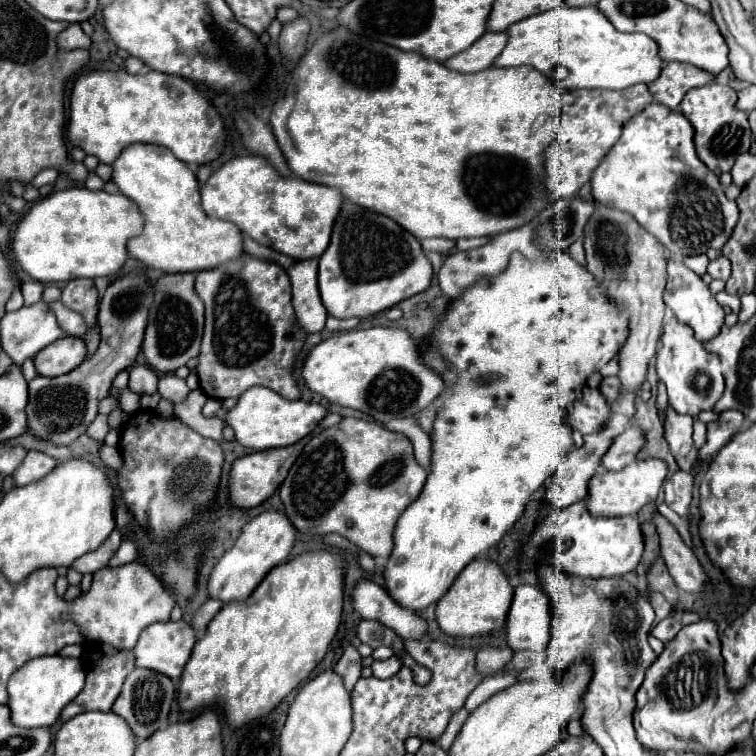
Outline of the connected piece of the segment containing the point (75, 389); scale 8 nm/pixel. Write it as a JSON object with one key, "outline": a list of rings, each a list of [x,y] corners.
{"outline":[[[132,273],[122,279],[116,279],[104,293],[98,313],[100,325],[100,347],[94,355],[88,355],[82,365],[74,371],[60,377],[36,377],[28,383],[28,431],[52,445],[70,445],[98,415],[98,405],[104,397],[108,397],[114,377],[128,369],[136,361],[140,353],[140,343],[144,339],[144,329],[148,321],[148,309],[152,305],[154,289],[146,281],[144,275]]]}

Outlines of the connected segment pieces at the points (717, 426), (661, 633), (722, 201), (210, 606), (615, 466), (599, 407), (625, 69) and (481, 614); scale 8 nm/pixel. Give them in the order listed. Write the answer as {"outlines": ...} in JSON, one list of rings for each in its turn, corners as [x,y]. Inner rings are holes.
{"outlines":[[[[724,411],[716,423],[708,423],[708,443],[700,449],[700,459],[712,459],[744,425],[746,417],[740,411]]],[[[668,615],[666,619],[662,619],[654,629],[652,629],[652,635],[658,637],[660,641],[670,641],[676,637],[676,633],[682,629],[682,623],[676,615]]],[[[660,103],[646,105],[644,111],[634,115],[624,125],[622,137],[592,175],[592,195],[598,203],[630,213],[646,231],[660,239],[660,243],[670,253],[682,257],[706,253],[708,247],[722,249],[730,239],[740,215],[736,203],[724,195],[720,179],[712,171],[708,171],[708,167],[704,167],[700,157],[696,155],[694,127],[682,113],[672,111]]],[[[208,599],[208,601],[198,609],[198,613],[196,613],[196,615],[194,615],[194,619],[192,619],[192,625],[194,625],[194,629],[196,629],[198,637],[202,637],[202,635],[204,635],[206,625],[214,619],[214,615],[222,609],[222,605],[224,605],[224,603],[220,603],[218,599]]],[[[628,427],[624,433],[618,435],[616,441],[612,441],[610,451],[604,453],[602,467],[608,471],[618,471],[618,469],[626,467],[628,463],[632,463],[636,459],[642,445],[644,445],[642,431]]],[[[584,387],[582,399],[568,407],[568,421],[582,435],[600,431],[600,427],[608,423],[608,415],[612,415],[608,401],[604,395],[600,395],[598,389],[592,387]]],[[[556,7],[546,13],[538,13],[518,21],[506,29],[508,43],[494,61],[496,67],[530,65],[558,83],[562,89],[624,89],[634,83],[648,83],[660,75],[662,61],[658,57],[656,43],[644,33],[620,33],[608,23],[608,19],[596,7]]],[[[474,559],[456,577],[456,583],[452,583],[448,595],[444,595],[440,603],[436,603],[436,621],[440,629],[450,637],[472,639],[472,637],[492,635],[504,629],[504,619],[508,615],[512,595],[514,589],[496,563],[486,559]]]]}

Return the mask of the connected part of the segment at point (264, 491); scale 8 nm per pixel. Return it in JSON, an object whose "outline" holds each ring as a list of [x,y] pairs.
{"outline":[[[290,445],[290,447],[250,453],[250,455],[236,459],[230,469],[230,475],[228,475],[228,503],[230,503],[230,507],[246,509],[246,507],[258,507],[260,503],[264,503],[286,479],[288,469],[292,467],[292,463],[298,457],[296,453],[298,453],[296,445]]]}

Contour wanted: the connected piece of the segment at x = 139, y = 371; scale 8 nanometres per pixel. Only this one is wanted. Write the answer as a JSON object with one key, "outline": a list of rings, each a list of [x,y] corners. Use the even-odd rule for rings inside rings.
{"outline":[[[134,365],[130,369],[130,383],[128,389],[138,395],[154,395],[158,393],[158,375],[148,365]]]}

